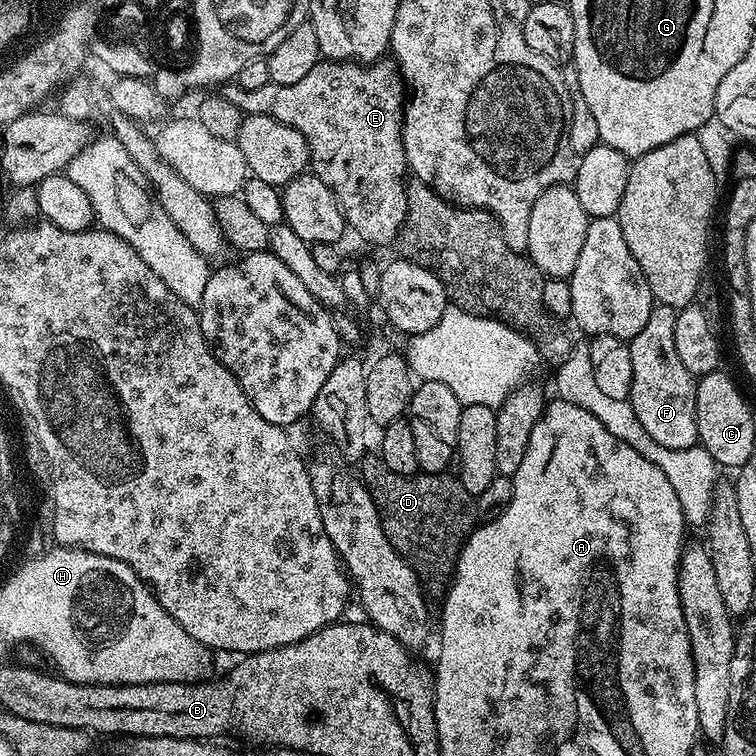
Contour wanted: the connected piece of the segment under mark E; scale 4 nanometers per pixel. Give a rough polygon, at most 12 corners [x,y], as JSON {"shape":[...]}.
{"shape":[[321,59],[222,95],[294,126],[372,244],[408,213],[406,85],[391,59]]}

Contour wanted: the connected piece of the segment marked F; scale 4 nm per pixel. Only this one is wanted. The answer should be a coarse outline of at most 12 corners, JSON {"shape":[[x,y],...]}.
{"shape":[[656,304],[628,345],[628,400],[646,434],[697,447],[696,380]]}

